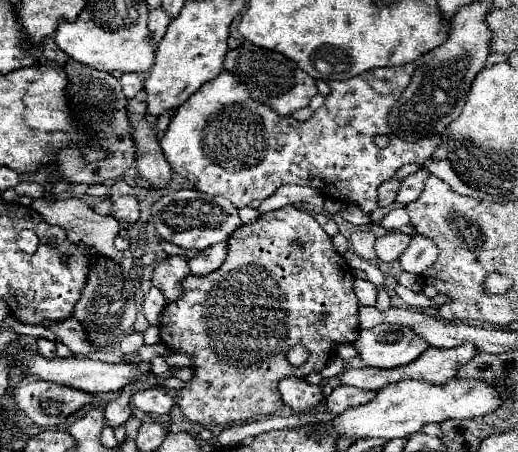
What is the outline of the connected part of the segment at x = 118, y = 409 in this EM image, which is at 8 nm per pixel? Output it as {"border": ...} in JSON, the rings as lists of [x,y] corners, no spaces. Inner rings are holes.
{"border":[[[130,382],[122,388],[120,396],[116,400],[112,400],[110,404],[106,404],[106,424],[112,424],[112,426],[120,426],[124,424],[128,418],[130,418],[130,396],[132,396],[132,390],[134,390],[134,384],[136,382]]]}

